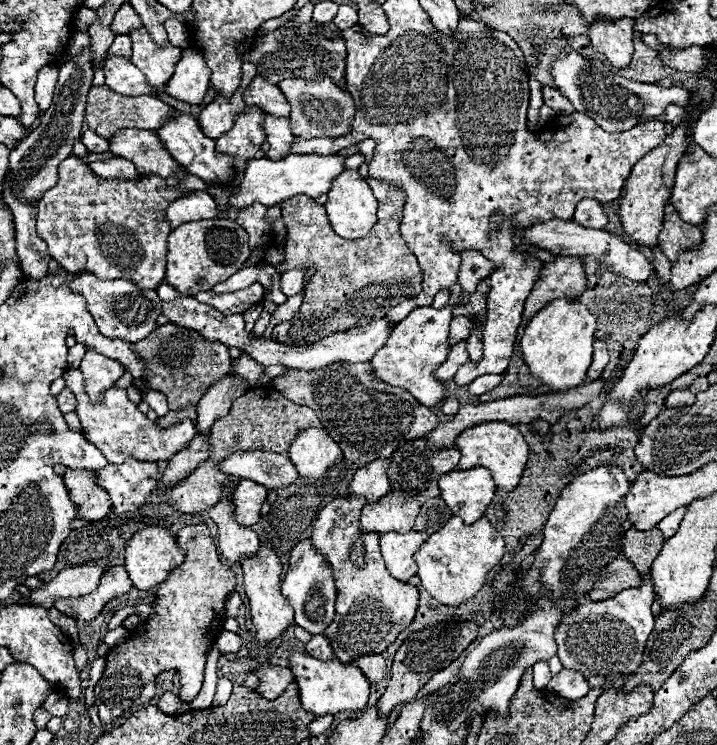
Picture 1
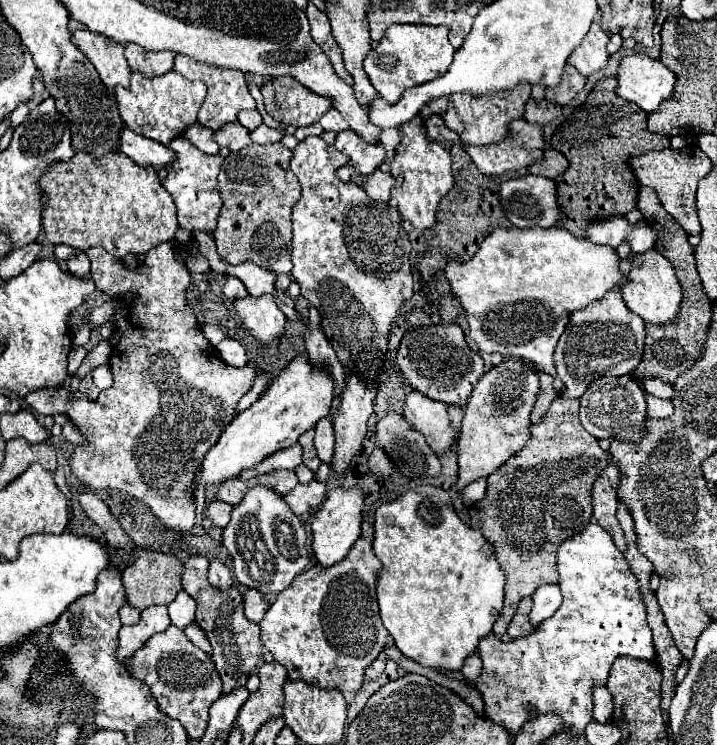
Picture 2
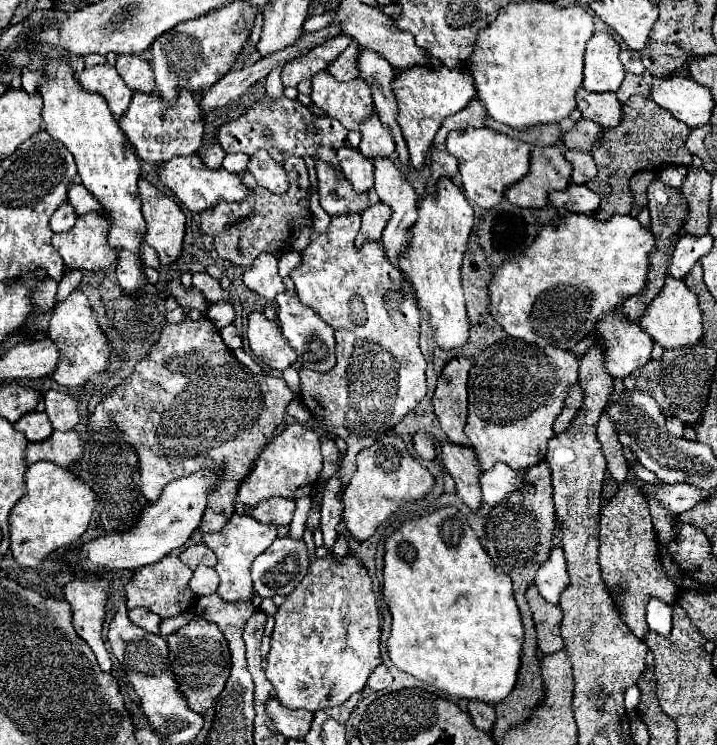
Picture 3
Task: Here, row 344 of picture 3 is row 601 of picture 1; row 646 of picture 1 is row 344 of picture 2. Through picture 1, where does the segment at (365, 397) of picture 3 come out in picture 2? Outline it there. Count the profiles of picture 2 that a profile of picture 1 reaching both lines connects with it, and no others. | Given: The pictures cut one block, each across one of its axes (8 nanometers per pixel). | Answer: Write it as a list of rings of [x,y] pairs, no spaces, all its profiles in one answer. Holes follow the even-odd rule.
[[[308,136],[292,150],[290,170],[296,174],[302,196],[292,210],[292,276],[300,284],[302,296],[318,308],[322,328],[334,346],[346,370],[356,370],[362,376],[378,378],[384,374],[384,356],[388,352],[388,336],[398,308],[404,300],[412,298],[412,272],[410,272],[410,240],[402,226],[402,218],[390,202],[376,202],[364,194],[354,182],[342,182],[336,176],[338,164],[350,158],[328,146],[320,136]]]

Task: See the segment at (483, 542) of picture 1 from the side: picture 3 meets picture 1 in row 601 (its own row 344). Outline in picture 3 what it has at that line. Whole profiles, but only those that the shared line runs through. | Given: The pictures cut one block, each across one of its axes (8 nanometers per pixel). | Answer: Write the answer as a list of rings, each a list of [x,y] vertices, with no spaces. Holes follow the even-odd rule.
[[[442,178],[438,184],[436,196],[424,196],[418,202],[418,220],[412,226],[412,246],[400,258],[398,268],[408,276],[416,292],[418,308],[426,314],[430,328],[434,330],[436,344],[442,350],[454,350],[470,340],[472,322],[464,306],[462,290],[462,260],[468,248],[470,232],[474,224],[474,210],[448,178]]]

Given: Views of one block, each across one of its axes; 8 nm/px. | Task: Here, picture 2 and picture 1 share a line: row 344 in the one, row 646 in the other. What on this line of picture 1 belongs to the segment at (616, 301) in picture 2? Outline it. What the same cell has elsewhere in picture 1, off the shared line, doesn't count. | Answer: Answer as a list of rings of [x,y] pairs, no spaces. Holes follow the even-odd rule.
[[[648,574],[638,588],[622,590],[614,598],[602,602],[576,606],[560,620],[554,632],[562,666],[578,670],[590,686],[602,686],[604,690],[622,688],[624,680],[642,664],[642,650],[654,628],[654,614],[650,610],[652,600],[654,584]]]

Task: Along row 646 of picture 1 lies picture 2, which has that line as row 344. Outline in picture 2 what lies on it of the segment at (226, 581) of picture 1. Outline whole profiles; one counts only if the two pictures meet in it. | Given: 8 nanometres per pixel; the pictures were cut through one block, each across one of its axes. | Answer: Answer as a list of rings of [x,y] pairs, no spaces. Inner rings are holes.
[[[164,242],[142,256],[144,268],[124,268],[122,260],[116,260],[112,254],[106,254],[100,248],[84,250],[92,262],[92,280],[109,299],[89,314],[89,320],[96,326],[110,324],[112,332],[118,336],[118,342],[112,344],[110,370],[114,374],[114,384],[108,390],[102,390],[96,400],[70,398],[68,386],[40,388],[38,392],[26,394],[26,402],[38,414],[46,412],[64,412],[80,434],[88,440],[84,448],[76,448],[72,454],[72,474],[92,490],[112,488],[130,492],[134,498],[142,500],[152,514],[174,534],[182,536],[194,526],[196,518],[196,496],[194,496],[194,478],[204,454],[220,438],[222,424],[226,418],[232,418],[238,400],[252,388],[254,378],[260,374],[256,362],[248,362],[244,368],[234,368],[222,362],[216,354],[216,348],[202,336],[202,328],[196,322],[196,316],[188,308],[186,288],[190,284],[190,272],[184,262],[176,260],[174,246]],[[128,294],[136,294],[132,300]],[[124,300],[124,302],[122,302]],[[126,304],[126,306],[124,306]],[[224,420],[224,422],[222,422]],[[154,478],[154,482],[152,482]],[[154,484],[154,508],[148,502]]]

